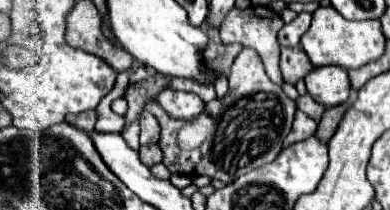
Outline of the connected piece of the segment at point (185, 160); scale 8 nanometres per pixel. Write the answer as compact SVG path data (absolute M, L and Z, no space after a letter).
M245 47L233 61L231 65L231 73L229 73L229 93L225 99L213 99L205 105L205 111L199 115L203 117L203 125L207 127L207 139L201 147L185 151L181 147L177 147L177 131L183 127L183 121L169 117L161 107L157 107L157 103L147 103L145 109L149 113L153 113L161 125L161 141L159 147L163 151L163 163L171 173L181 173L187 177L197 177L197 175L209 175L213 179L219 179L223 183L233 183L237 177L241 177L243 173L257 169L261 165L271 163L273 159L277 159L277 155L281 153L283 147L283 139L287 137L291 123L293 123L293 115L295 115L295 101L291 101L279 85L273 85L273 81L267 77L261 57L257 55L255 49Z

